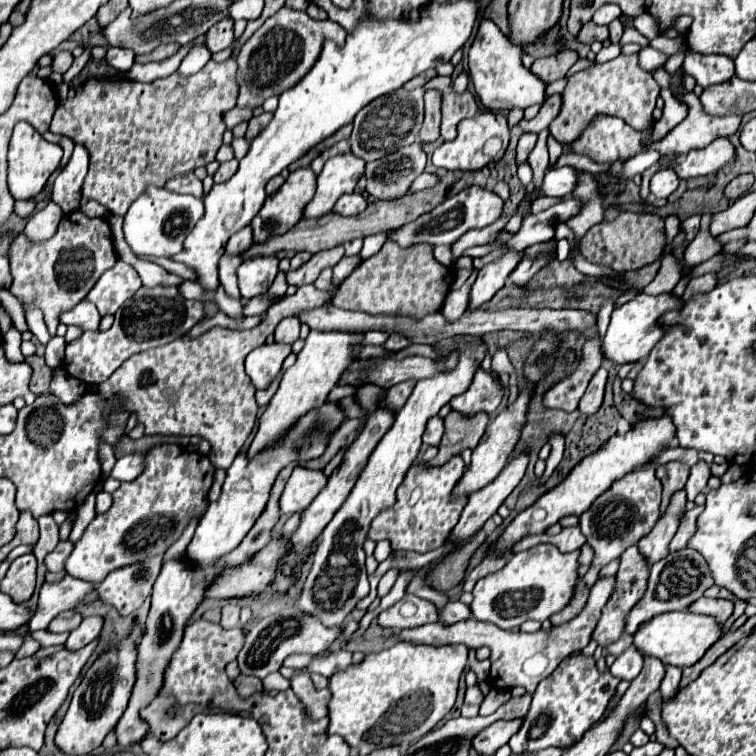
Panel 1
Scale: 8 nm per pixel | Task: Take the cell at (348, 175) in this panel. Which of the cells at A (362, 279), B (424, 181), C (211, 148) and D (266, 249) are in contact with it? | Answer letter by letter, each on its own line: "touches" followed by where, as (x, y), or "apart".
A: apart
B: apart
C: apart
D: touches (317, 217)

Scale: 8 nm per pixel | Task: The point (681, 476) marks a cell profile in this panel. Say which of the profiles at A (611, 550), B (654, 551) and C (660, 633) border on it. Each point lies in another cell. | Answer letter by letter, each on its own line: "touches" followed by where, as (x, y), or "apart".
A: touches (662, 488)
B: touches (670, 498)
C: apart

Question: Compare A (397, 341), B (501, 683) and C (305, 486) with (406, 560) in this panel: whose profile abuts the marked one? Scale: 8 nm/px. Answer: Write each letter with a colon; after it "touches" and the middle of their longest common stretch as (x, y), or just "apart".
A: apart
B: apart
C: apart

